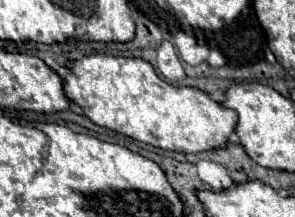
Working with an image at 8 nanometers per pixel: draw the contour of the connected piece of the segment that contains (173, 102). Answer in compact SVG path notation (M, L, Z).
M95 53L71 63L63 81L67 97L81 105L83 115L93 123L153 147L201 153L225 147L235 131L237 113L233 109L213 101L201 89L165 83L145 59Z

